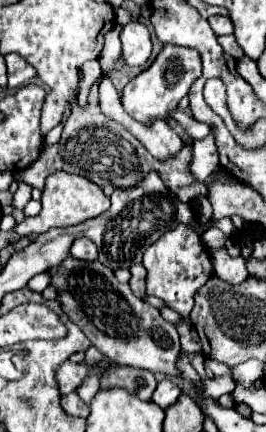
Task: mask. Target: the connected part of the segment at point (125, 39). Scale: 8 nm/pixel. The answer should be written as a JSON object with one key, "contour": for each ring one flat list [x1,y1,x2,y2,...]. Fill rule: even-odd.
{"contour":[[128,23,120,35,122,39,122,61,126,67,140,67,152,53,150,33,142,23]]}

